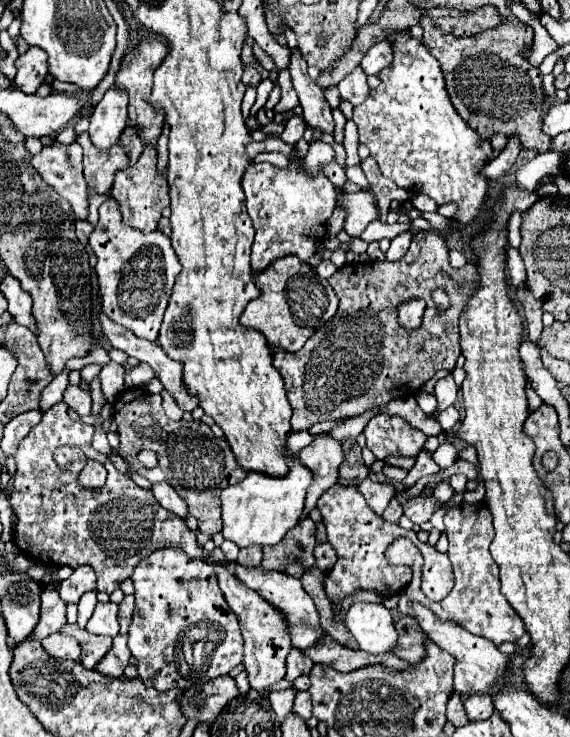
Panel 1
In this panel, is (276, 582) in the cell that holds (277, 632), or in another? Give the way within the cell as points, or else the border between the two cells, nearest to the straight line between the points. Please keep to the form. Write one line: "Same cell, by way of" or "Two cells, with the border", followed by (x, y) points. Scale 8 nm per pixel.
Two cells, with the border (257, 593), (260, 597), (264, 598), (264, 601), (267, 601), (272, 607), (279, 609), (280, 613), (283, 613), (293, 645)

